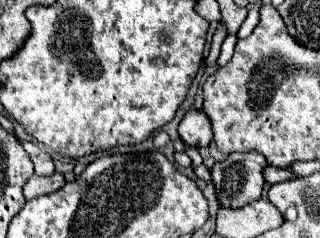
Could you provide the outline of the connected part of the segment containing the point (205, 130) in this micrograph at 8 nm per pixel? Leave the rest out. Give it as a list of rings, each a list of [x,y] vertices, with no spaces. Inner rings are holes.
[[[191,108],[185,112],[179,124],[179,136],[187,146],[195,146],[195,148],[209,146],[209,142],[213,140],[211,120],[207,120],[207,114],[203,114],[203,110]]]

